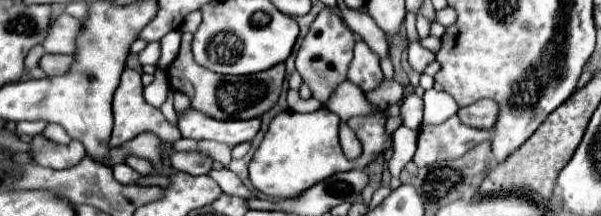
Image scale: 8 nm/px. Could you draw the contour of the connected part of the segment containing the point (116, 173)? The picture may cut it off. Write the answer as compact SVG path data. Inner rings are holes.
M115 165L115 167L113 167L113 177L115 177L121 185L137 185L143 175L137 173L135 169L131 169L129 165Z

